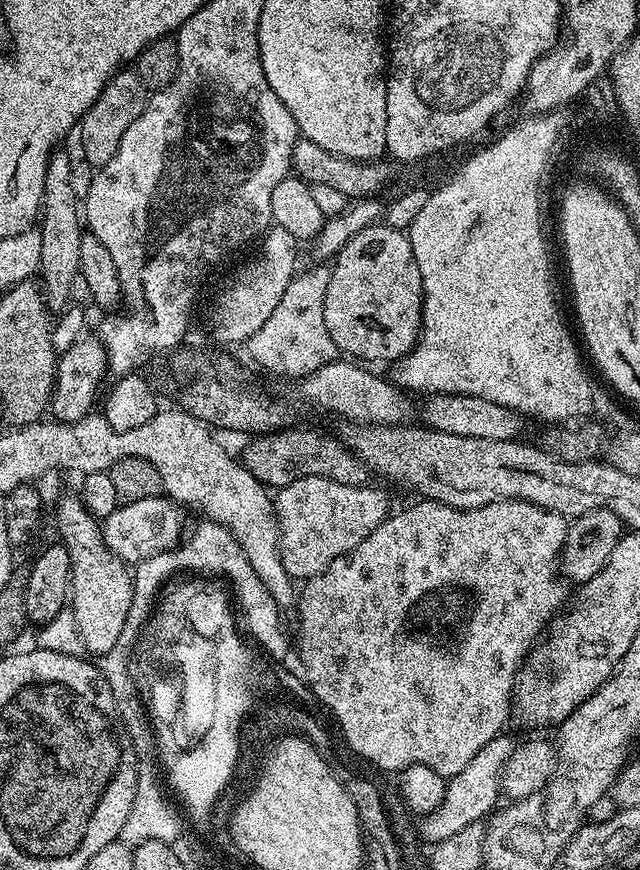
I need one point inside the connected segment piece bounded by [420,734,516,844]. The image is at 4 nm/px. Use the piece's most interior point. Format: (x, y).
(469, 796)

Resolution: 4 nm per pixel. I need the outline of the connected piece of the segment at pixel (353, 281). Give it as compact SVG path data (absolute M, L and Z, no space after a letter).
M383 222L374 223L342 246L332 266L328 272L324 313L326 330L337 349L360 362L396 362L411 353L420 339L424 291L422 274L407 235Z

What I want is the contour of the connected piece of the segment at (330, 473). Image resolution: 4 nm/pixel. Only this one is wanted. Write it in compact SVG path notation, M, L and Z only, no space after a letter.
M285 427L283 430L257 435L244 448L242 463L246 470L250 472L268 490L279 490L290 486L290 482L298 482L298 478L330 478L339 484L349 484L355 488L367 485L370 473L358 457L353 454L345 444L340 441L339 435L328 432L319 432L316 428L292 428Z

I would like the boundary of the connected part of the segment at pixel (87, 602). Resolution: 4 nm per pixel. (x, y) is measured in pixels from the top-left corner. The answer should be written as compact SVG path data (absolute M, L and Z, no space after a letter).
M79 495L64 496L57 502L56 528L60 531L59 543L68 551L72 567L70 619L84 644L84 652L101 658L113 649L124 613L134 600L129 565L104 541L101 521L88 513Z

